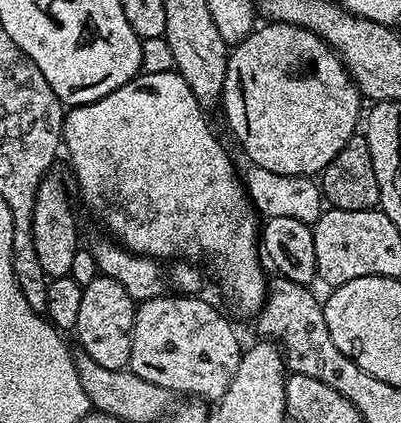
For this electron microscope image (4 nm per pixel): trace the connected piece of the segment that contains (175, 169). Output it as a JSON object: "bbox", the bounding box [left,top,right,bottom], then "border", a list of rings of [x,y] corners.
{"bbox":[62,69,268,315],"border":[[[173,69],[166,72],[152,72],[151,74],[140,72],[128,84],[116,88],[116,92],[108,92],[100,100],[92,104],[75,106],[65,111],[62,119],[62,141],[64,150],[70,153],[70,166],[74,169],[74,178],[78,181],[78,190],[86,201],[86,206],[102,221],[102,226],[107,235],[125,250],[131,250],[133,254],[143,254],[146,258],[155,260],[189,260],[194,264],[202,263],[207,271],[214,273],[218,286],[230,297],[232,305],[236,306],[240,313],[257,315],[266,302],[268,293],[268,277],[262,271],[263,259],[260,257],[260,218],[256,213],[254,205],[250,203],[250,196],[246,192],[243,179],[234,171],[234,162],[230,159],[228,151],[222,147],[220,139],[214,135],[210,127],[207,111],[202,109],[196,96],[192,96],[192,88],[180,76],[178,71]]]}

